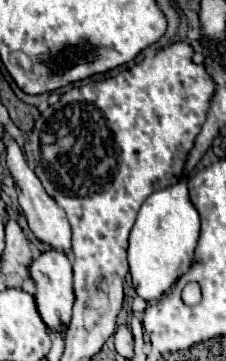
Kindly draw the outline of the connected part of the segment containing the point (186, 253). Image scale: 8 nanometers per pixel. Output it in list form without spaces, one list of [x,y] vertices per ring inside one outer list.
[[[179,180],[177,184],[173,184],[171,188],[163,188],[159,192],[153,192],[141,206],[137,220],[133,224],[131,236],[129,236],[129,268],[131,268],[131,278],[133,278],[133,286],[135,292],[145,300],[159,300],[171,286],[175,280],[179,280],[179,276],[183,276],[187,272],[187,268],[191,266],[191,256],[195,250],[199,238],[199,214],[195,212],[191,200],[189,200],[189,192],[187,192],[187,180]]]

